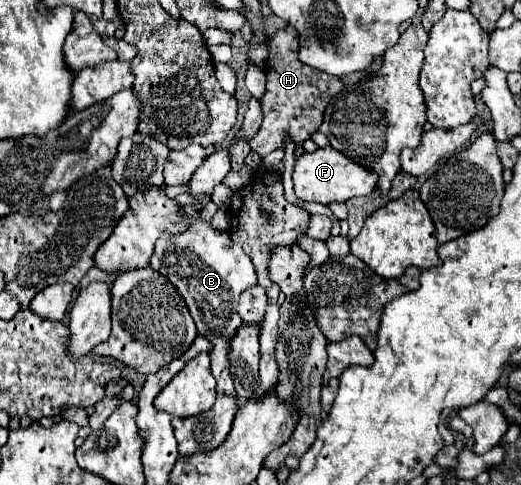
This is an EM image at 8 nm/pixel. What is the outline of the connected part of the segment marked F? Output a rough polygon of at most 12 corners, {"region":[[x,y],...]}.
{"region":[[332,146],[296,158],[294,192],[332,204],[368,196],[376,176]]}

